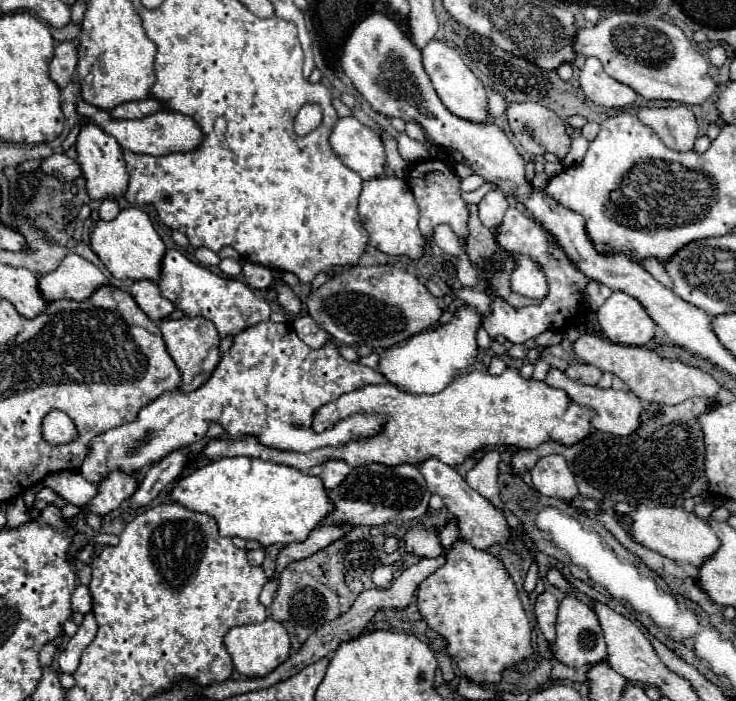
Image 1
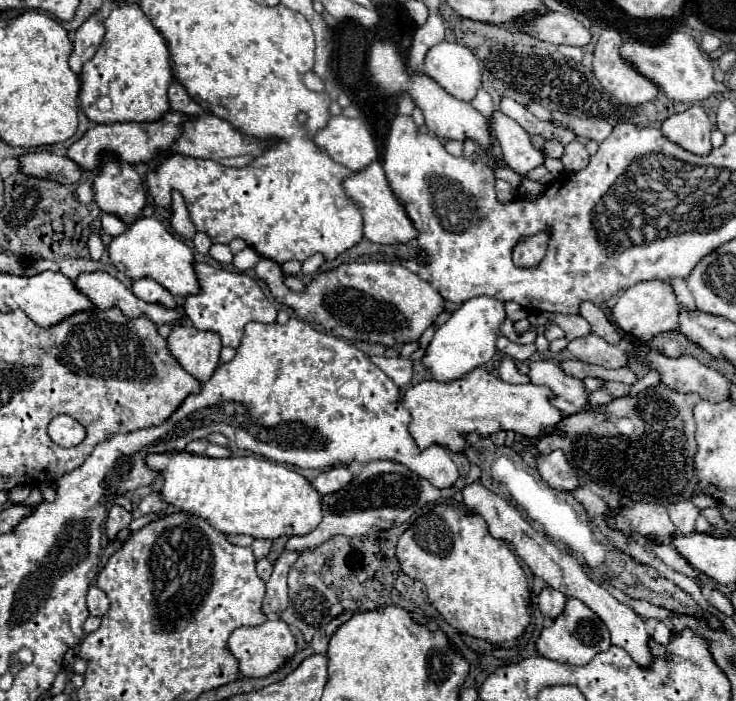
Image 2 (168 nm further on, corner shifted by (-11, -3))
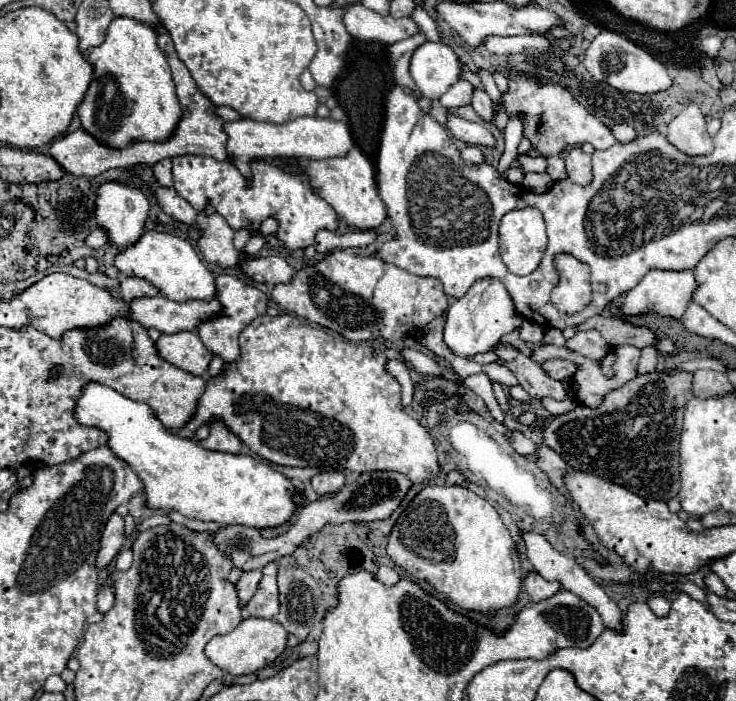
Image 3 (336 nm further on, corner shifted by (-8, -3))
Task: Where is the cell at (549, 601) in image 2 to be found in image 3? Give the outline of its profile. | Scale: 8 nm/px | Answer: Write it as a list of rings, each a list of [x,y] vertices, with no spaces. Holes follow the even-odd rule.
[[[532,572],[526,576],[524,580],[524,590],[528,592],[528,596],[532,598],[532,602],[542,602],[550,596],[554,596],[558,590],[560,590],[560,584],[558,582],[548,582],[544,580],[540,574]]]

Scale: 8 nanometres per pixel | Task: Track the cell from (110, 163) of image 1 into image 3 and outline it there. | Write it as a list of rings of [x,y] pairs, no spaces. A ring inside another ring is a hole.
[[[104,182],[96,194],[96,220],[108,232],[110,242],[120,246],[130,246],[140,238],[144,232],[144,222],[148,218],[148,198],[136,186],[118,184],[118,182]]]

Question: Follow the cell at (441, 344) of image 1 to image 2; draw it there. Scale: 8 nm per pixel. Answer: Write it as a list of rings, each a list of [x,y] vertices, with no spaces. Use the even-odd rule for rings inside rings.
[[[475,296],[463,302],[451,318],[437,328],[427,352],[423,356],[423,364],[431,372],[433,380],[451,382],[463,378],[475,366],[483,366],[495,354],[495,342],[499,336],[499,328],[505,322],[505,302],[491,296]]]

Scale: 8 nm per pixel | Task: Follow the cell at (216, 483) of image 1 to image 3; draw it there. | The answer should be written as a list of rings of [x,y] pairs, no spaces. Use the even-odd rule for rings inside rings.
[[[94,382],[84,386],[82,396],[78,398],[78,404],[76,404],[76,418],[86,426],[96,426],[108,432],[110,436],[108,446],[112,448],[112,452],[124,462],[128,462],[132,470],[138,474],[138,478],[144,482],[146,500],[150,508],[178,510],[188,518],[196,518],[204,522],[218,522],[224,526],[242,524],[258,530],[286,524],[296,510],[296,502],[294,502],[296,488],[282,472],[270,468],[270,464],[266,464],[264,460],[254,458],[250,454],[226,454],[226,452],[204,450],[198,442],[180,438],[174,432],[166,430],[146,404],[130,400],[108,386],[100,386]]]

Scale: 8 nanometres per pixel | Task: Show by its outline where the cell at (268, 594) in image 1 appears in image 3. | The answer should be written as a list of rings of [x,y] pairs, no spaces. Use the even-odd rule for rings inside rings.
[[[274,562],[266,564],[262,570],[262,580],[252,596],[252,600],[244,606],[246,616],[254,618],[274,618],[278,614],[278,586],[276,586],[278,566]]]

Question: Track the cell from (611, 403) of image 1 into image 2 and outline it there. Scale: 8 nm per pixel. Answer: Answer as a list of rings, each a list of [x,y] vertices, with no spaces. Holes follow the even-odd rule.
[[[549,360],[531,362],[529,378],[531,378],[531,384],[547,386],[553,392],[551,404],[557,410],[561,410],[563,416],[571,416],[575,412],[585,410],[587,390],[583,388],[583,382],[563,374],[555,362],[549,362]]]

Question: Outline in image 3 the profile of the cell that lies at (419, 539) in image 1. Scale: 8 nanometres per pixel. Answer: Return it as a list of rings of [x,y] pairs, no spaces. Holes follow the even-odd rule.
[[[428,486],[424,488],[406,512],[398,518],[390,542],[388,556],[400,566],[408,576],[416,580],[426,580],[448,600],[458,604],[464,610],[480,612],[492,616],[500,608],[510,608],[516,604],[522,588],[522,570],[520,558],[516,554],[514,542],[506,526],[502,524],[498,512],[480,496],[470,492],[464,486]]]

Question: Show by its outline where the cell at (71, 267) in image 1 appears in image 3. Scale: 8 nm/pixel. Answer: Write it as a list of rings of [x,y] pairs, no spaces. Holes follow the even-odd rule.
[[[166,296],[128,300],[128,320],[136,320],[146,328],[156,328],[162,334],[176,334],[182,330],[196,330],[196,326],[220,310],[216,300],[188,300],[174,302]]]

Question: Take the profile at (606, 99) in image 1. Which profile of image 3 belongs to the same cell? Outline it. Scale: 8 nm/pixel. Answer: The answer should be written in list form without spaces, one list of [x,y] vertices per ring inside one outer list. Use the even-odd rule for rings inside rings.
[[[602,30],[592,40],[592,44],[588,46],[588,50],[584,54],[584,66],[592,74],[592,78],[596,78],[598,82],[606,82],[608,86],[612,86],[620,92],[654,94],[654,92],[668,90],[672,86],[672,78],[668,76],[668,68],[662,62],[654,60],[646,50],[638,48],[636,44],[632,44],[624,36],[610,32],[610,30]]]

